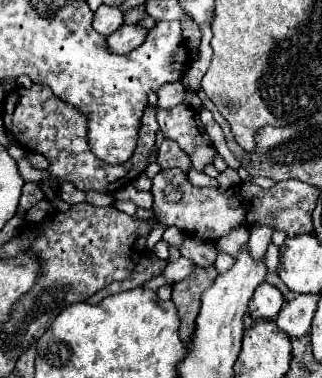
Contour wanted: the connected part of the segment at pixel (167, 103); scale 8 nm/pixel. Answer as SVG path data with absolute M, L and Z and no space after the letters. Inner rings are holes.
M169 83L169 85L163 85L157 93L159 97L159 107L165 107L165 109L173 109L177 105L181 105L185 101L185 93L187 89L183 87L183 83Z

